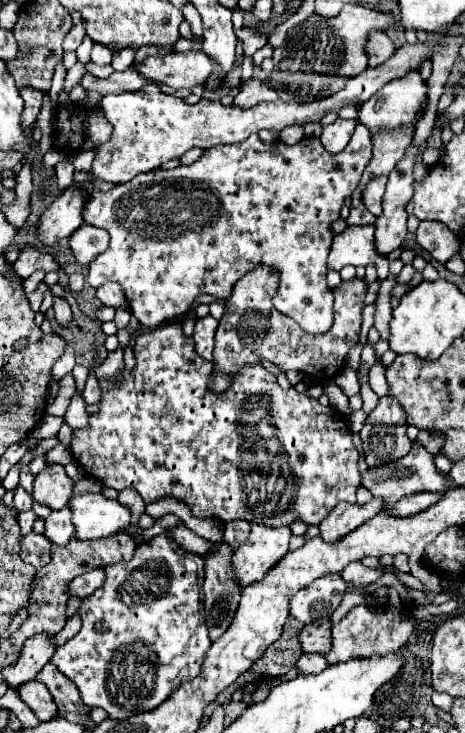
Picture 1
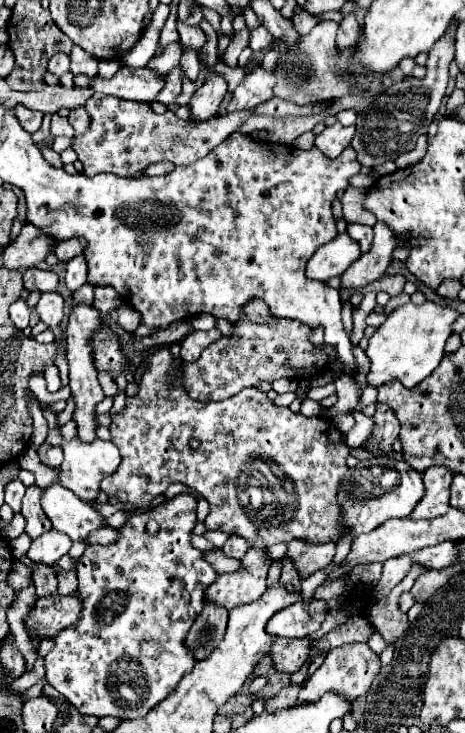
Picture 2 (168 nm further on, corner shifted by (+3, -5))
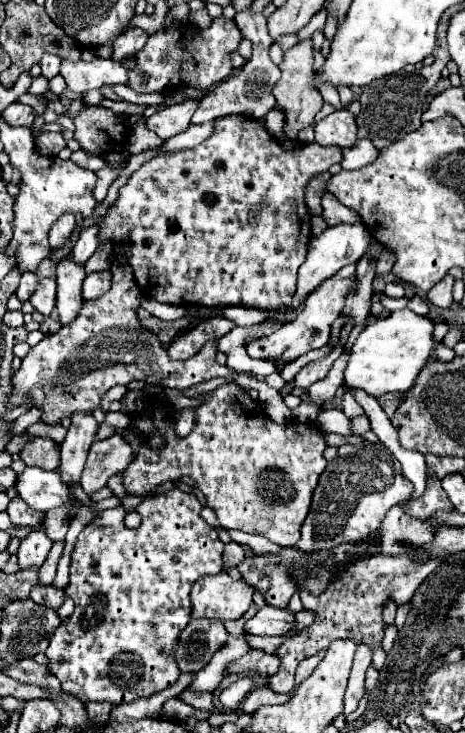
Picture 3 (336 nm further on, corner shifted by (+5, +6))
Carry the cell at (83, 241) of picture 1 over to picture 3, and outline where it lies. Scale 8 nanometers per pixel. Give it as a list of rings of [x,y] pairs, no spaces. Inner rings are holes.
[[[64,214],[64,216],[60,216],[60,218],[54,222],[54,226],[50,228],[50,246],[52,246],[52,248],[62,246],[62,244],[70,238],[74,226],[76,226],[74,214]]]

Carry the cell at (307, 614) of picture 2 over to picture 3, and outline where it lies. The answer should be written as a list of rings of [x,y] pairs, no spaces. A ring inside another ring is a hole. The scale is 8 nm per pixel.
[[[264,604],[254,618],[250,618],[244,628],[254,636],[280,636],[296,626],[296,614],[288,608],[272,608]]]

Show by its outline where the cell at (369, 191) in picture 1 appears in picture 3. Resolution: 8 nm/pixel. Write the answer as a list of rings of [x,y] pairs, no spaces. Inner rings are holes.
[[[332,192],[324,194],[322,206],[324,206],[322,216],[326,218],[328,226],[334,226],[334,224],[362,224],[360,214],[356,210],[350,210],[350,208],[342,206]]]

